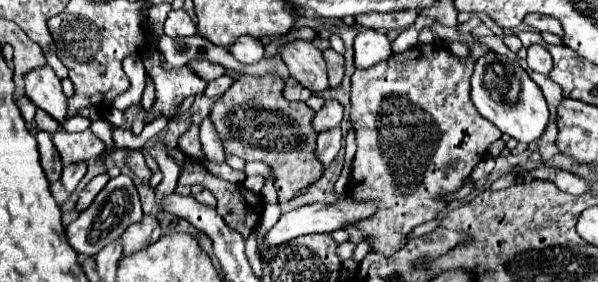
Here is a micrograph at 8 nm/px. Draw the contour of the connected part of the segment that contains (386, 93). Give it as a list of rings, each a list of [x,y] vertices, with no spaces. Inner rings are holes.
[[[480,41],[468,43],[470,55],[466,63],[452,55],[444,45],[414,45],[404,53],[392,53],[386,61],[380,61],[368,69],[356,69],[352,75],[350,93],[350,121],[356,131],[356,159],[352,167],[352,179],[348,191],[356,199],[378,199],[378,215],[366,223],[358,223],[356,229],[368,233],[368,241],[376,253],[392,255],[406,243],[406,235],[426,221],[432,221],[446,203],[438,201],[438,195],[454,193],[470,177],[472,169],[486,155],[488,145],[502,137],[502,133],[482,119],[470,103],[470,77],[474,63],[492,49]]]

